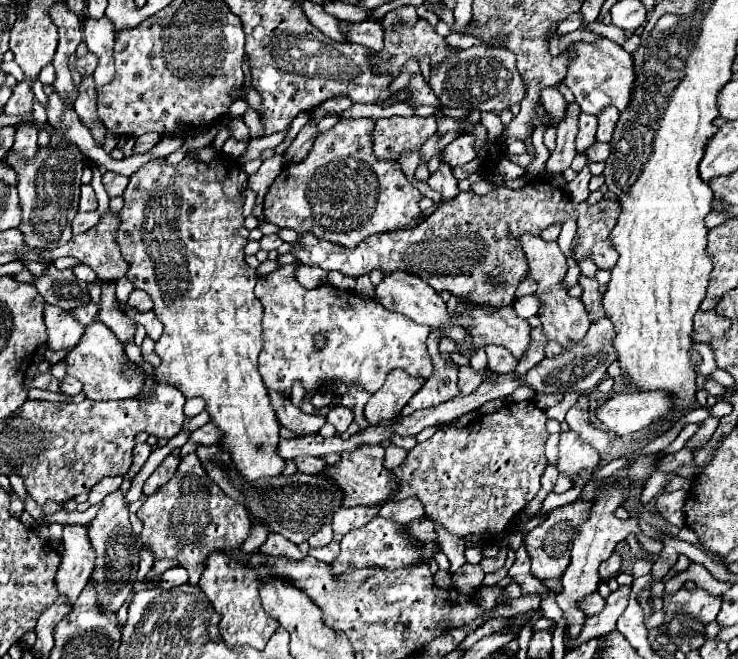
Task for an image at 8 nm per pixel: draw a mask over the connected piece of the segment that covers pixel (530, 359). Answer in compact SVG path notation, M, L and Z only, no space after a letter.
M533 328L531 330L531 344L527 346L527 350L523 354L523 360L519 360L519 366L515 372L527 372L535 364L539 364L545 358L545 344L547 344L547 336L543 336L543 330Z

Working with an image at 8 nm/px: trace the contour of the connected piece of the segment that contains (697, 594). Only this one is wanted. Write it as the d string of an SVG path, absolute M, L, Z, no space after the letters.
M679 588L675 594L663 592L663 612L665 620L661 628L669 628L669 622L675 616L691 616L693 620L699 620L701 624L709 624L715 620L721 608L721 596L713 596L703 588Z

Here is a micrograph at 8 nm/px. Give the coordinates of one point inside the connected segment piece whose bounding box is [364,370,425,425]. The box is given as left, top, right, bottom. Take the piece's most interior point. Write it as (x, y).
(386, 403)

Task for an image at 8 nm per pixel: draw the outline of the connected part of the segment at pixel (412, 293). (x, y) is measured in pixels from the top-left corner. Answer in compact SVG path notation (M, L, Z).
M402 270L385 274L385 278L375 286L375 298L377 302L381 302L387 310L391 312L399 312L411 320L415 320L417 324L427 324L431 328L439 328L439 324L447 324L447 320L451 320L453 324L461 324L459 316L455 312L447 312L443 300L439 298L439 294L433 290L424 280L409 272Z

